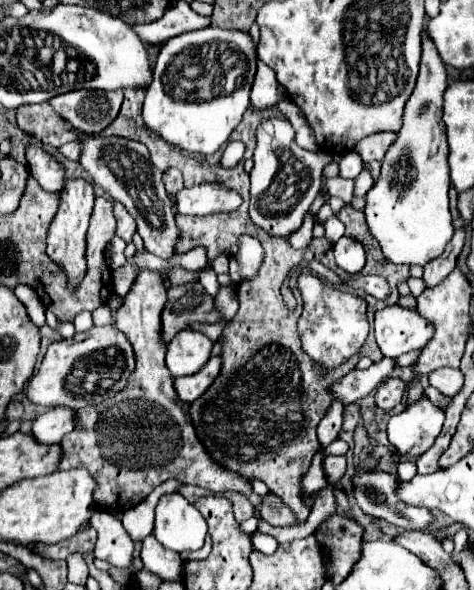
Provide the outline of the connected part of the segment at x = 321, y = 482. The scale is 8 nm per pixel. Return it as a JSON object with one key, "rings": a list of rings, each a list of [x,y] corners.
{"rings":[[[320,446],[315,453],[308,472],[302,477],[302,489],[305,494],[312,494],[328,485],[327,479],[322,470],[323,447]]]}

